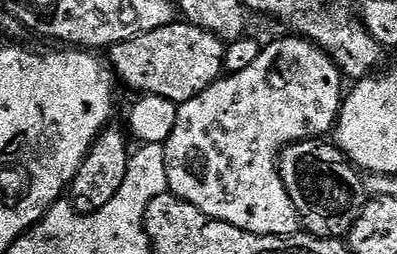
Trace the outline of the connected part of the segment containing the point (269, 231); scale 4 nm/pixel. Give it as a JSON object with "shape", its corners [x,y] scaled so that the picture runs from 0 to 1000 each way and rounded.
{"shape":[[[736,146],[741,150],[710,150],[703,165],[685,169],[683,181],[678,173],[662,177],[660,213],[645,236],[645,252],[615,268],[615,283],[569,291],[534,327],[514,362],[504,362],[504,378],[456,406],[448,417],[443,488],[413,567],[418,579],[413,646],[423,661],[426,760],[441,764],[446,780],[458,780],[466,795],[479,795],[494,819],[504,819],[504,835],[514,835],[526,858],[572,874],[615,913],[662,921],[665,929],[705,929],[708,937],[728,937],[733,921],[753,917],[756,862],[746,835],[746,803],[736,803],[736,772],[725,772],[725,740],[715,740],[715,709],[700,673],[703,618],[713,587],[738,559],[801,551],[821,535],[829,512],[834,524],[851,476],[851,449],[861,437],[861,390],[866,382],[866,350],[861,354],[866,295],[854,276],[851,256],[824,220],[821,201],[791,177],[788,165],[773,161],[766,146]]]}

